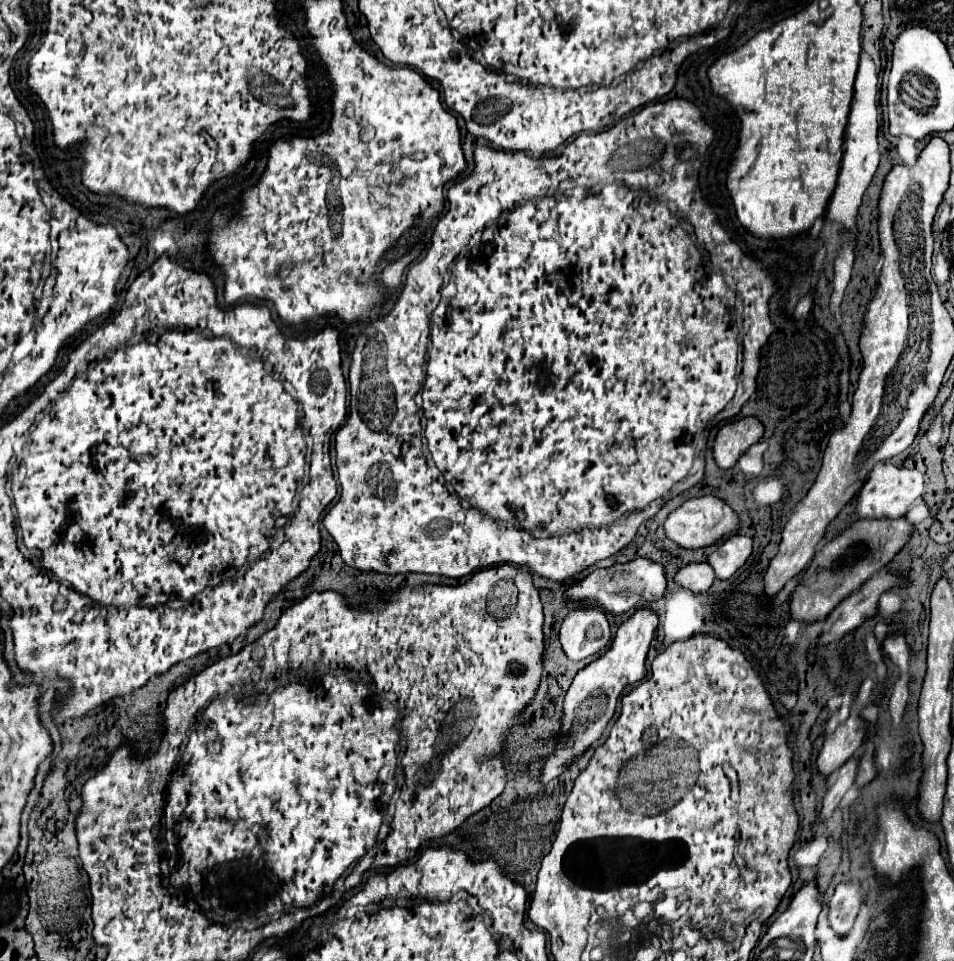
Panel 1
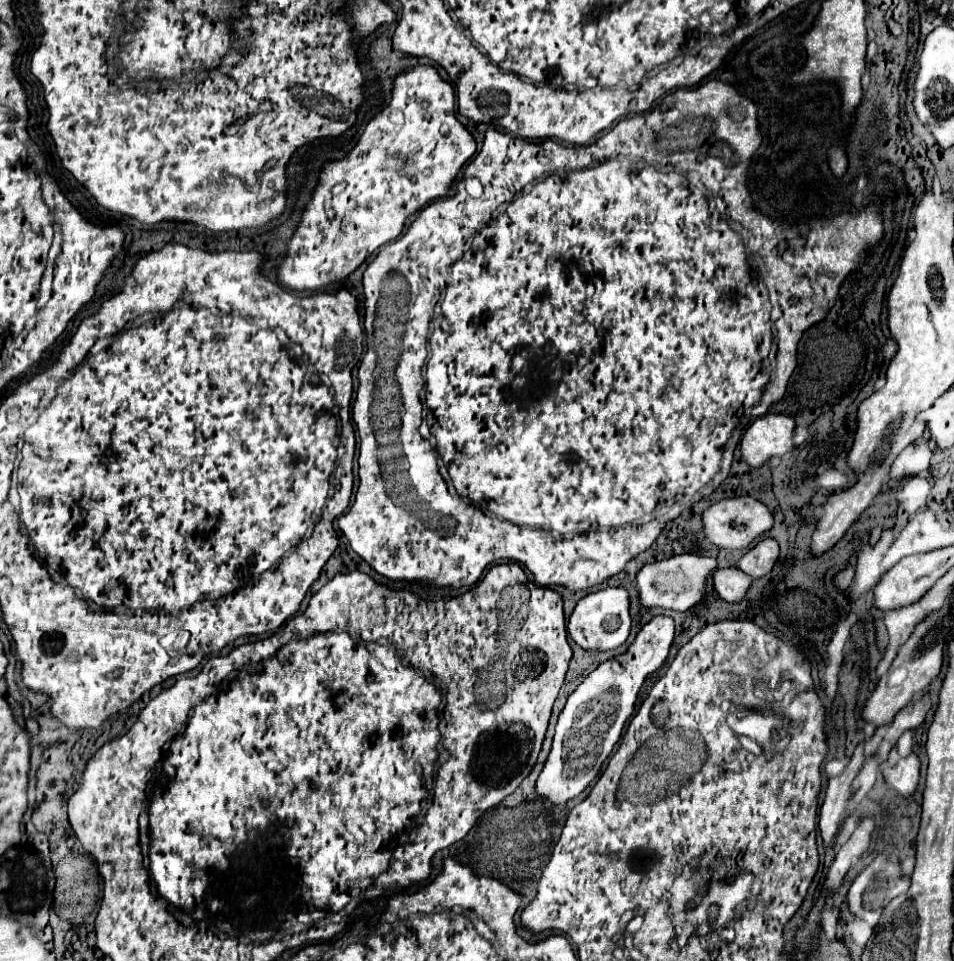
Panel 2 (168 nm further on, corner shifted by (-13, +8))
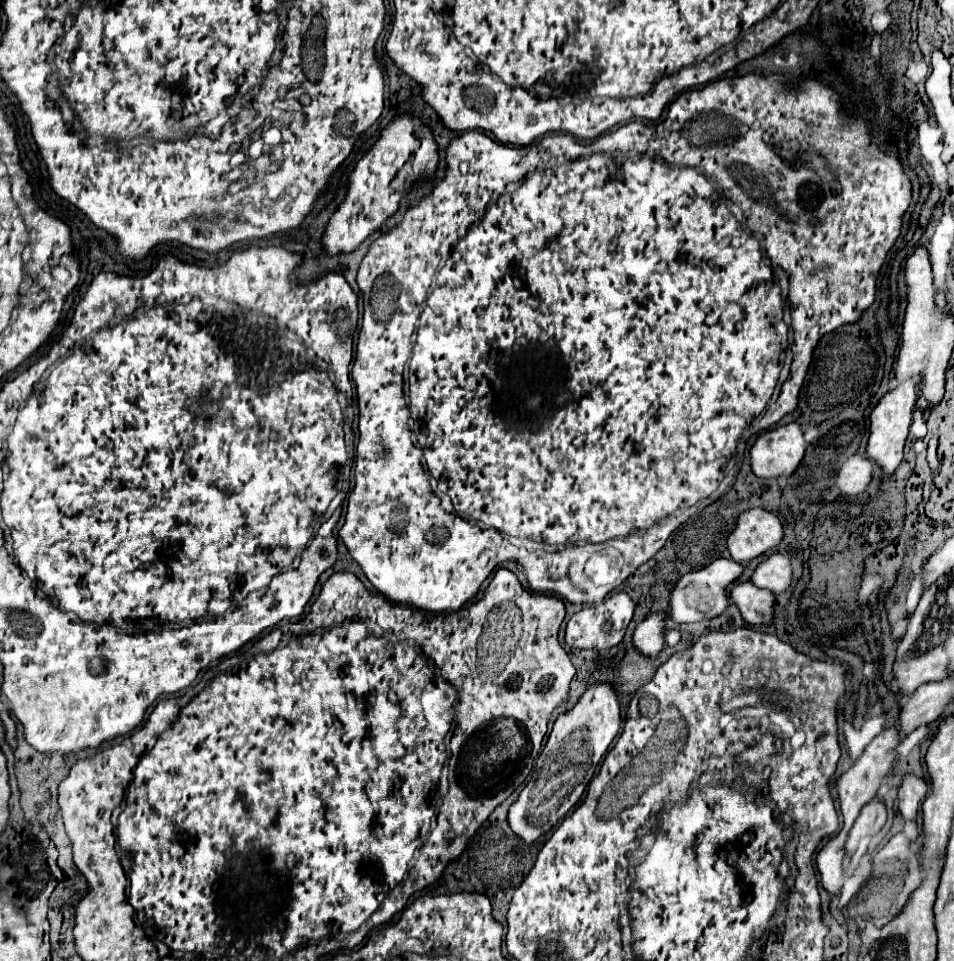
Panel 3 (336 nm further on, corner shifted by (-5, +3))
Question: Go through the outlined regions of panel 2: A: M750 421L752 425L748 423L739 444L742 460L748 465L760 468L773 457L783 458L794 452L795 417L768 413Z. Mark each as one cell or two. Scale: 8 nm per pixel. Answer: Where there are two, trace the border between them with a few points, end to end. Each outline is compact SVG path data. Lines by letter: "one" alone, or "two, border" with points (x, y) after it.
A: one

